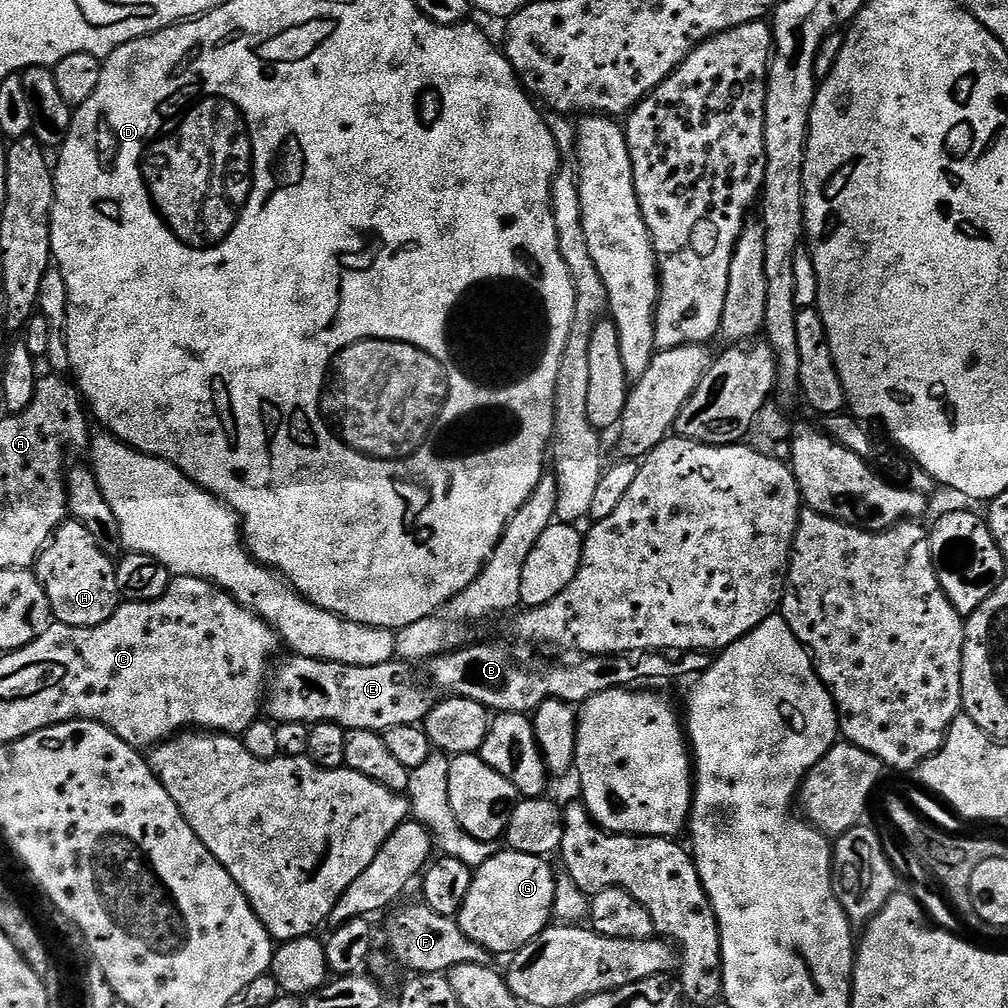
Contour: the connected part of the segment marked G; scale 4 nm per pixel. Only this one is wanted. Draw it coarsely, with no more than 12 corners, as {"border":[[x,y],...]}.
{"border":[[497,850],[458,917],[489,954],[515,954],[553,919],[543,856]]}

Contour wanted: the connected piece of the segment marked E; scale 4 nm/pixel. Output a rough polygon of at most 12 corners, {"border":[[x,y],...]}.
{"border":[[295,654],[271,669],[267,715],[383,734],[434,703],[404,662]]}

